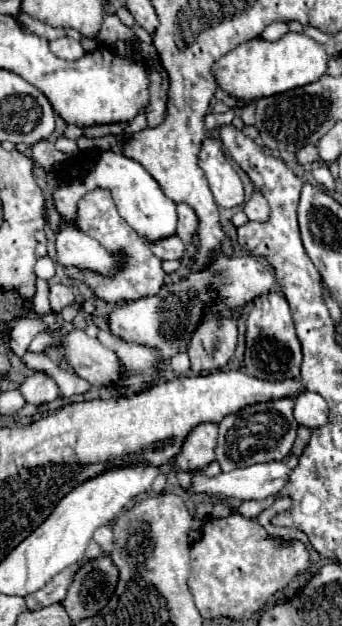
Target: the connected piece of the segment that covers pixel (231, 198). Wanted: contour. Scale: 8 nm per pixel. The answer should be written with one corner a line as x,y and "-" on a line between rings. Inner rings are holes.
205,138
199,152
199,168
205,172
217,206
235,208
243,204
243,184
239,174
229,164
221,140

